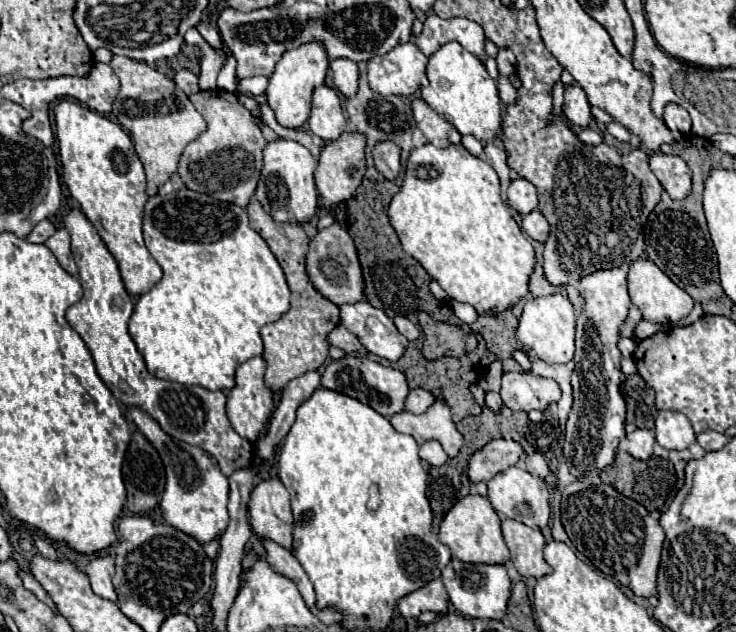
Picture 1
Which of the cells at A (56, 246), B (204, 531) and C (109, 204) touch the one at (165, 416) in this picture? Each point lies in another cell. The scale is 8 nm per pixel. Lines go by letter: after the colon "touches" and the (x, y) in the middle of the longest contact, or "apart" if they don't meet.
A: touches (71, 250)
B: touches (179, 440)
C: touches (107, 249)

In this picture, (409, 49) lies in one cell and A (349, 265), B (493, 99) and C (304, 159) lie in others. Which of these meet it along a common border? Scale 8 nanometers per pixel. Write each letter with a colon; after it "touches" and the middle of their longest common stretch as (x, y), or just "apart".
A: apart
B: touches (426, 76)
C: apart

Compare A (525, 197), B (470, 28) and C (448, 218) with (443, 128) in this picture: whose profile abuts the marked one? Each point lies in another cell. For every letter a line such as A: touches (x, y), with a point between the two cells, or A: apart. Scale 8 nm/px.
A: apart
B: apart
C: touches (442, 147)

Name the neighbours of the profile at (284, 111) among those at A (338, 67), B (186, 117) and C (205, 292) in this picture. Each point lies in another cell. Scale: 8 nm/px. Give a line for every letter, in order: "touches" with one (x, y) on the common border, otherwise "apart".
A: touches (328, 69)
B: apart
C: apart

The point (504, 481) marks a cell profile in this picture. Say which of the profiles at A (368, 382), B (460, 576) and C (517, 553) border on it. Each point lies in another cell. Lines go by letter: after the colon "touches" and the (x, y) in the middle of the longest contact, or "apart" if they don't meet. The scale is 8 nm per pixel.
A: apart
B: apart
C: touches (523, 523)

